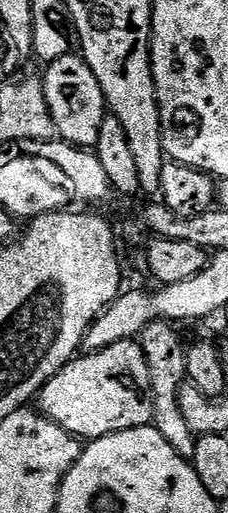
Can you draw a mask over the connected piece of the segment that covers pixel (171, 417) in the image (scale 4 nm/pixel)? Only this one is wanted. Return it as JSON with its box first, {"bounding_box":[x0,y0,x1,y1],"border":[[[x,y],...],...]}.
{"bounding_box":[140,320,196,459],"border":[[[167,320],[154,321],[140,334],[140,344],[146,353],[146,362],[150,367],[152,391],[154,392],[154,420],[153,428],[160,431],[168,443],[181,457],[190,459],[194,455],[196,434],[185,421],[183,406],[180,404],[180,394],[183,383],[187,380],[186,359],[187,346],[182,346],[178,333],[173,324]]]}

